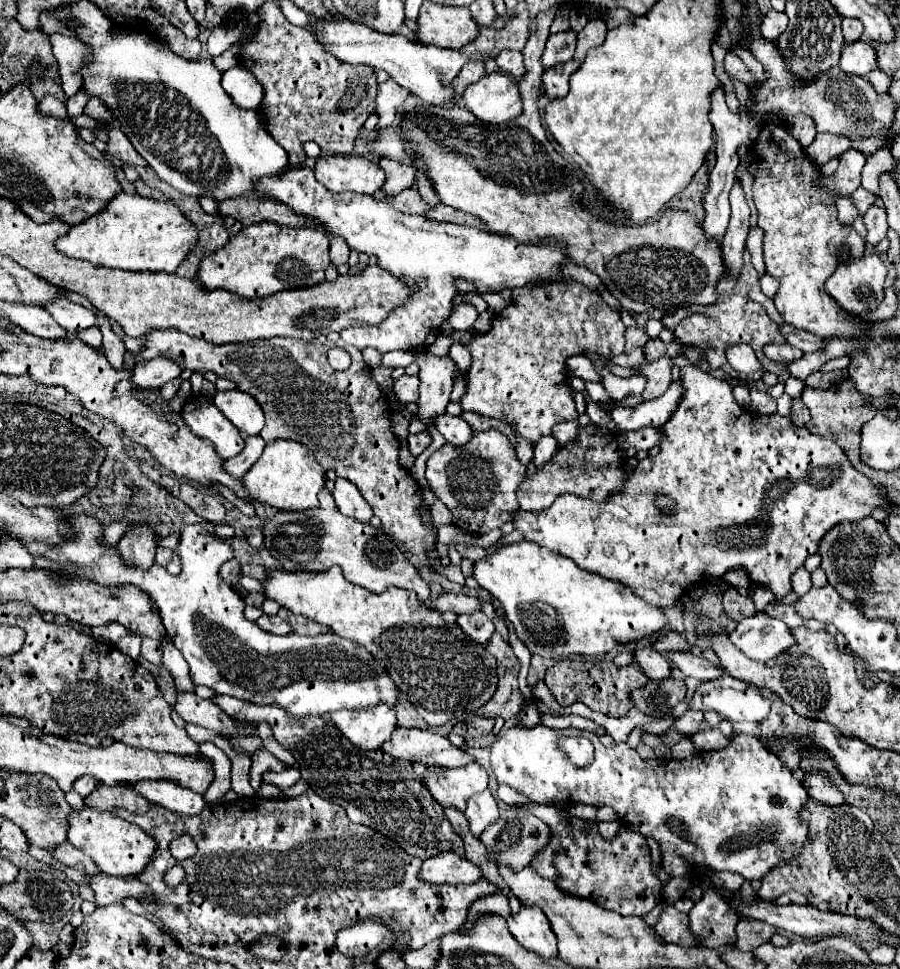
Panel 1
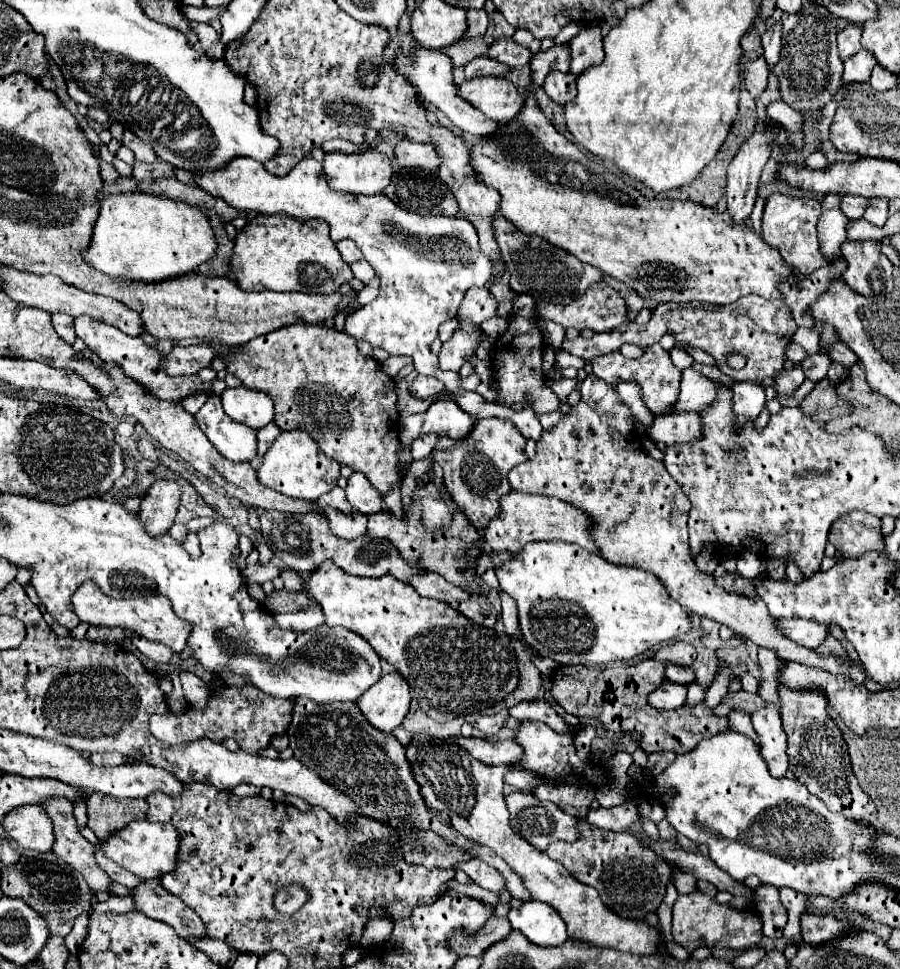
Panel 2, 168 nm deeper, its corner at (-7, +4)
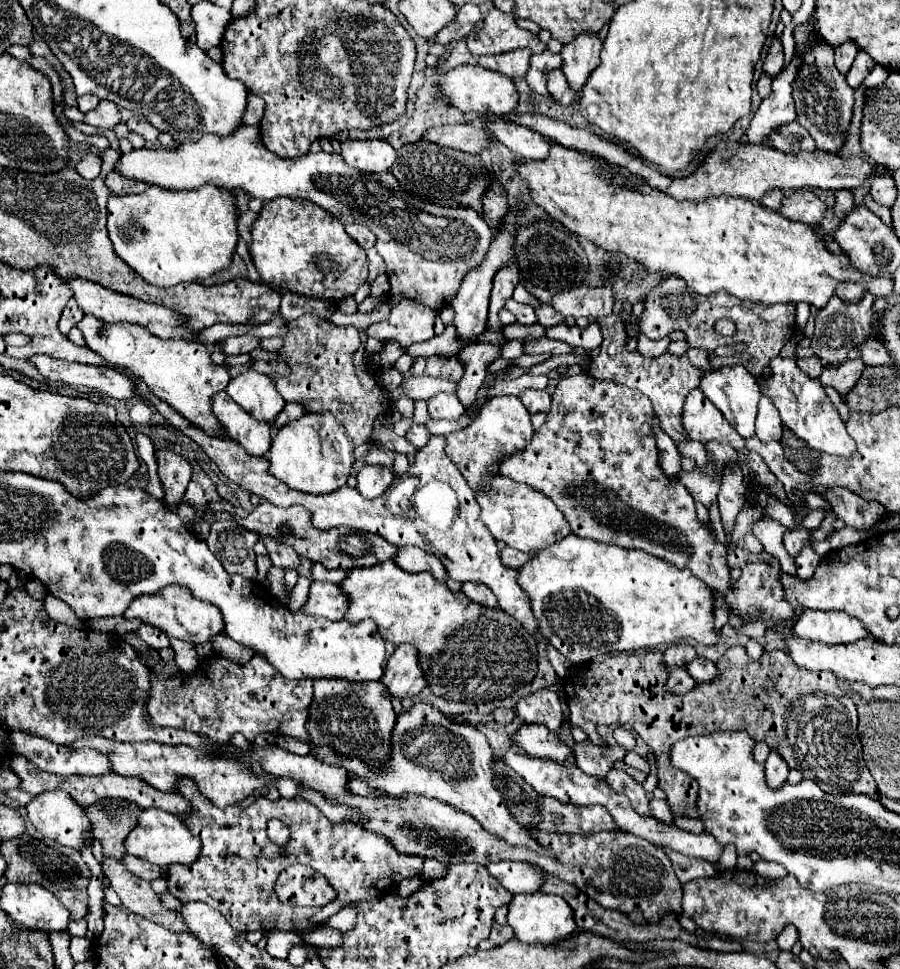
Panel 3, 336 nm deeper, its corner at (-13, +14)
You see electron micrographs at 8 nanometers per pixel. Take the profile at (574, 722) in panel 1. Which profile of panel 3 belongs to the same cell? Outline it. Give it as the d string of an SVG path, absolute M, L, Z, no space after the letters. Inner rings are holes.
M554 689L524 695L516 705L516 713L524 723L542 723L550 731L558 731L562 725L562 705Z

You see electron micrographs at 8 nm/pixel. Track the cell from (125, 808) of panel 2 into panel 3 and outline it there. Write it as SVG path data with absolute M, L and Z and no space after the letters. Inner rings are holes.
M102 801L100 805L90 805L86 809L88 819L92 821L92 835L102 843L104 855L120 859L126 853L124 839L136 827L140 811L140 807L126 801Z

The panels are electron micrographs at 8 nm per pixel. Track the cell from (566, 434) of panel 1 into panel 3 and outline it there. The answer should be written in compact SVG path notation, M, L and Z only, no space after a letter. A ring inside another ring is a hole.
M526 389L526 391L522 391L520 401L524 403L524 407L530 413L548 413L548 409L552 407L552 397L548 395L548 391Z

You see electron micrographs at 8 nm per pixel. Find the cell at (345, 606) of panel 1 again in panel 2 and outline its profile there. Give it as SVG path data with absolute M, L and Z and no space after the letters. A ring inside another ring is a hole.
M330 561L322 563L318 571L304 575L304 581L310 597L320 603L328 627L358 631L358 635L362 635L372 645L372 649L408 681L410 693L418 699L422 711L440 723L494 707L496 703L504 701L518 685L514 645L506 633L498 633L496 629L472 623L460 611L442 601L420 597L408 583L402 583L390 575L384 575L380 579L354 577L334 567Z

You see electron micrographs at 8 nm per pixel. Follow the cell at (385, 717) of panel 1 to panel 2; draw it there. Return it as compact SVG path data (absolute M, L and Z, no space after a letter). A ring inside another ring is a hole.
M396 671L384 673L382 679L358 699L358 707L380 731L394 731L402 725L410 709L410 687Z

